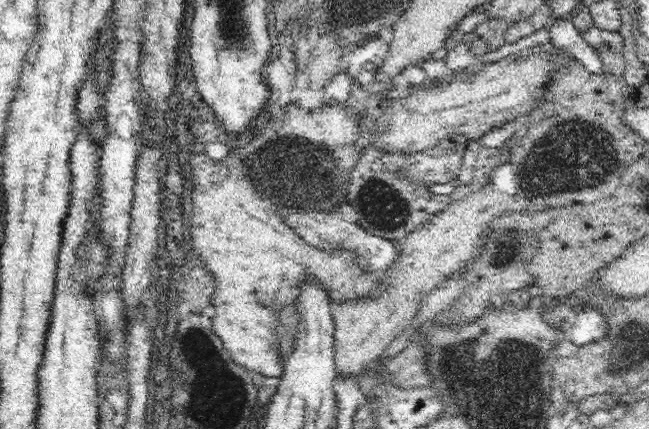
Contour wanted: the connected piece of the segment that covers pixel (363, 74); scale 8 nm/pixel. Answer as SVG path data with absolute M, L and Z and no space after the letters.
M370 37L363 45L346 50L339 62L339 72L349 74L353 81L367 88L375 80L388 47L381 37Z

